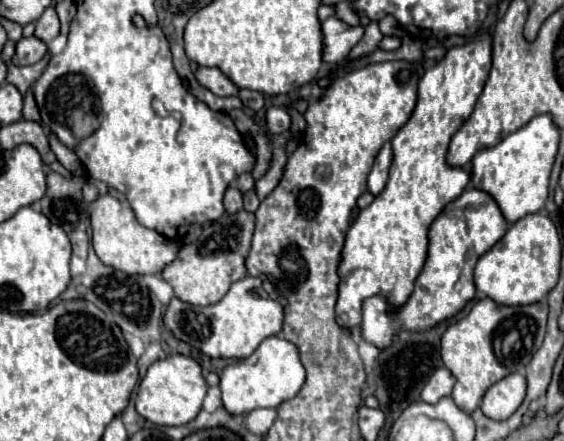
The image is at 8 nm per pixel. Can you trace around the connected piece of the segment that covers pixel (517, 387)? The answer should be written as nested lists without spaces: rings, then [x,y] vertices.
[[[511,373],[487,389],[481,401],[481,411],[485,417],[495,421],[509,419],[521,405],[523,397],[525,397],[525,377],[519,373]]]

